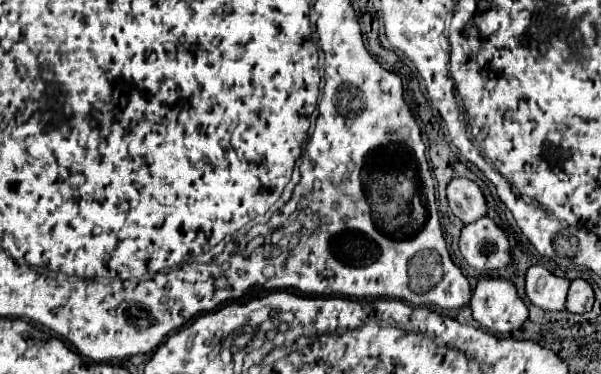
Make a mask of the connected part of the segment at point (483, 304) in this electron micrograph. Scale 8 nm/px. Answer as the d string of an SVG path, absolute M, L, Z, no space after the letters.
M480 277L470 307L480 327L492 333L512 333L528 319L528 307L518 297L514 283L502 277Z

